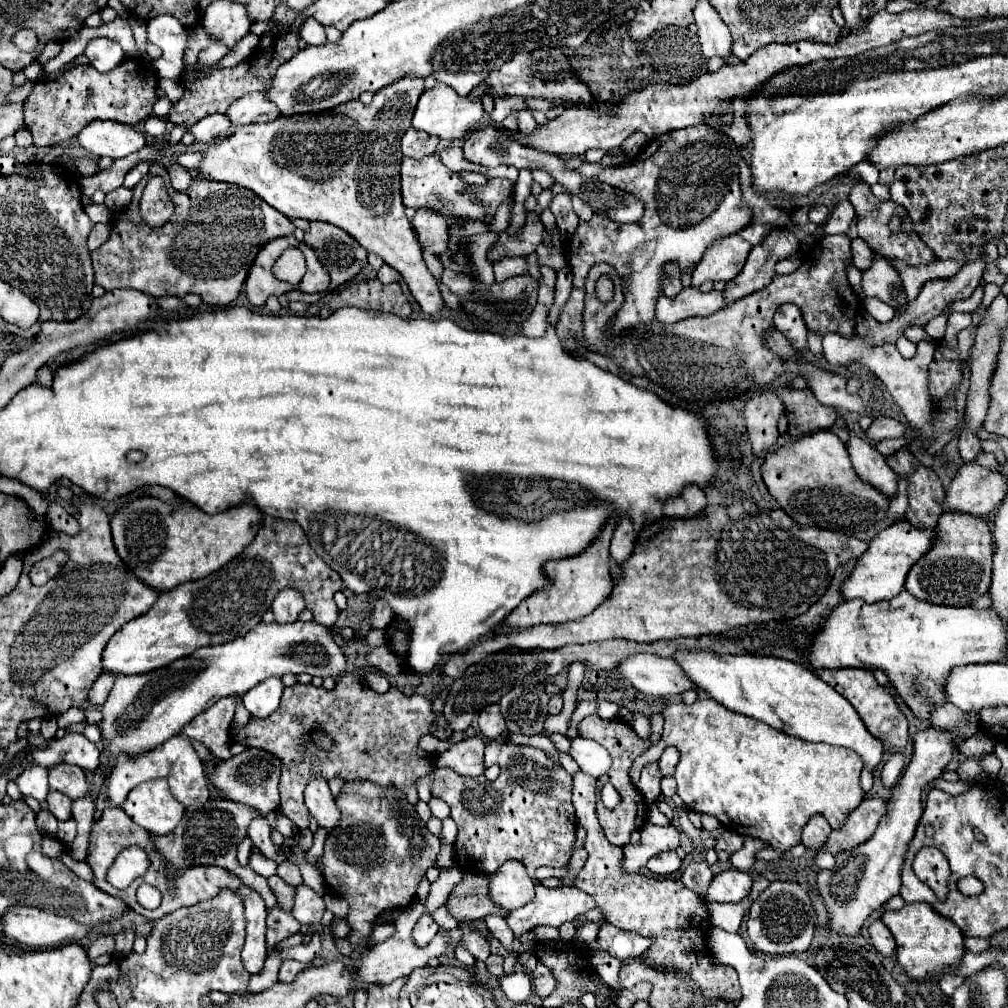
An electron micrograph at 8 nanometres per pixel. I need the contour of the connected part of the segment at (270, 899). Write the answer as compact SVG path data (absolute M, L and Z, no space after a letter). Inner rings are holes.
M213 798L203 808L187 808L183 820L171 834L165 834L165 836L151 834L151 842L155 844L155 850L159 852L159 856L167 862L171 878L175 876L175 872L181 872L183 868L189 868L189 866L221 866L221 868L235 872L247 886L257 888L257 892L265 900L267 908L271 910L271 908L275 908L277 901L275 894L267 886L267 880L263 876L251 872L249 866L241 866L235 856L237 846L245 838L247 824L257 814L259 812L255 812L253 808L247 808L245 804L231 804L229 800Z

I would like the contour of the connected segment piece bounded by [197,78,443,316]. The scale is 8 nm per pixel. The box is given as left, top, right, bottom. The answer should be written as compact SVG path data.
M407 78L399 80L399 84L383 88L383 92L377 92L369 106L353 100L351 104L339 104L337 108L327 112L283 116L271 124L241 126L231 136L211 142L201 152L203 158L197 166L197 176L203 180L243 186L255 192L259 198L263 198L269 206L273 206L287 218L305 218L309 222L321 220L345 230L367 252L379 254L391 268L401 272L405 284L409 286L411 294L415 296L425 314L439 314L443 308L443 298L437 290L437 280L429 274L425 266L419 242L415 240L415 232L411 232L411 224L405 216L405 208L401 202L399 184L399 168L403 158L401 136L411 126L415 104L421 94L423 80Z

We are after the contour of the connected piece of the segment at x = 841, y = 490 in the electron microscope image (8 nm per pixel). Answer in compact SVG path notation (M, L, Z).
M819 430L811 436L803 436L791 444L785 444L783 448L779 448L775 452L769 452L761 464L761 476L763 476L763 482L769 490L769 494L781 504L781 508L793 520L797 520L797 524L843 532L843 534L849 534L849 536L865 540L865 542L869 542L881 528L887 526L885 512L887 512L889 500L875 488L871 488L869 484L863 484L859 480L859 476L855 474L855 470L851 466L845 444L829 430Z

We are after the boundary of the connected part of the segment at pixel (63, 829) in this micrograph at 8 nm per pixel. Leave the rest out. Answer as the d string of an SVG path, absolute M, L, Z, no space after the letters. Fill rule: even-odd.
M71 818L71 820L65 820L65 822L59 822L57 840L59 840L65 848L69 848L69 846L71 846L71 842L73 842L75 834L77 834L77 822L75 822L73 818Z

